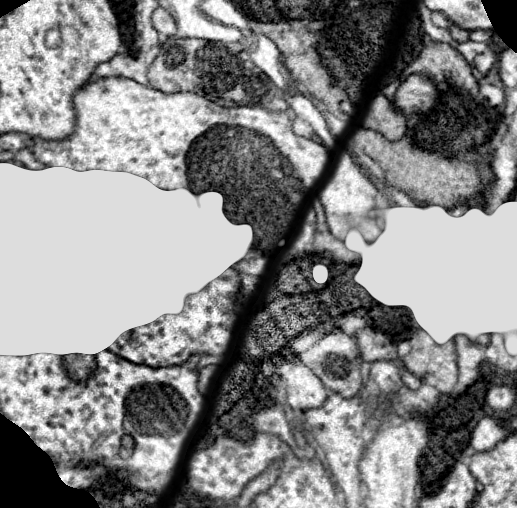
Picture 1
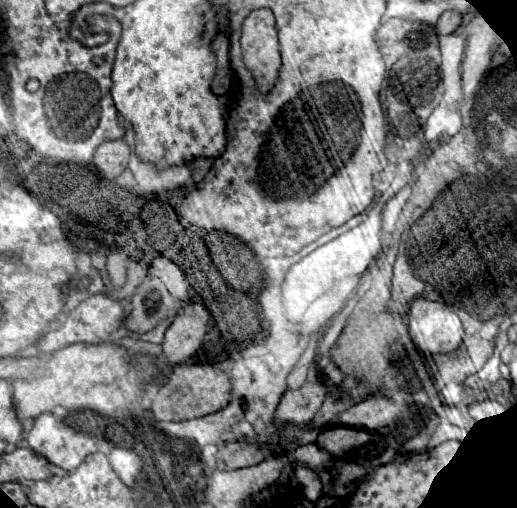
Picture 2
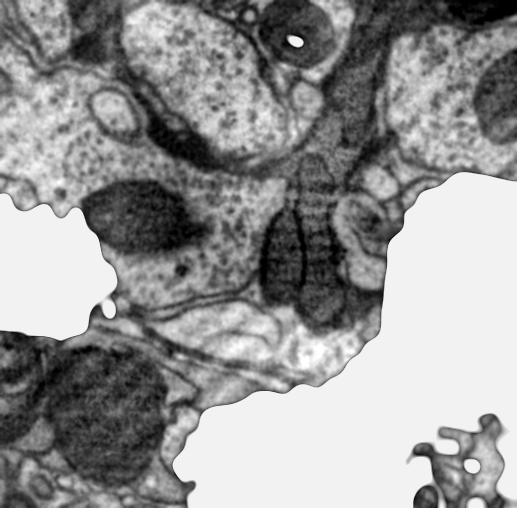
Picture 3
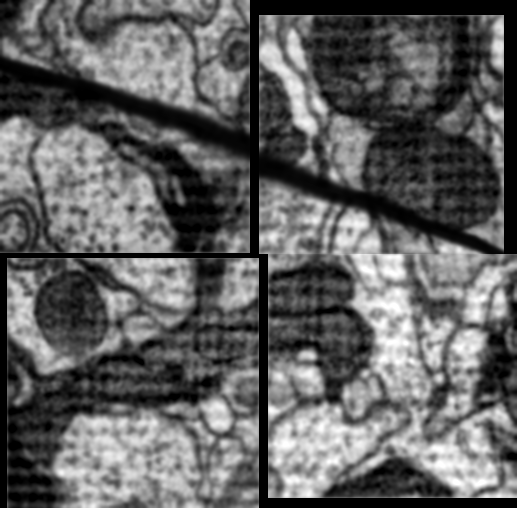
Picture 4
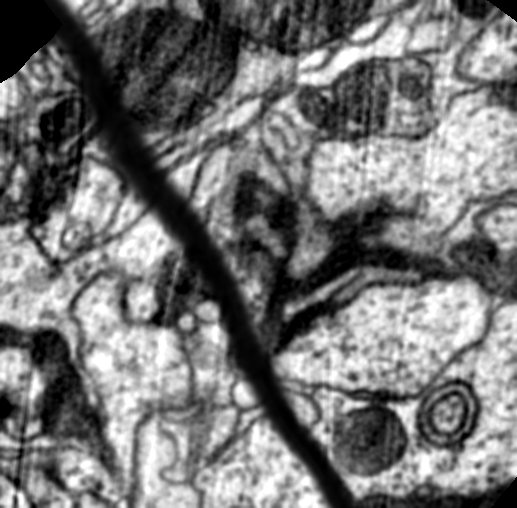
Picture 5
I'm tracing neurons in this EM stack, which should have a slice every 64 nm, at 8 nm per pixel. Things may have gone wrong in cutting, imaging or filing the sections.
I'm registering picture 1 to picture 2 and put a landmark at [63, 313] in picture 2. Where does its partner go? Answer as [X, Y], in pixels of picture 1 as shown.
[320, 455]

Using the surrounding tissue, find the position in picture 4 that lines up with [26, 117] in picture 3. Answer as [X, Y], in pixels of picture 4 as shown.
[138, 82]

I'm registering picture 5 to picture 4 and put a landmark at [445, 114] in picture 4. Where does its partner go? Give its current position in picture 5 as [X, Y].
[200, 0]

